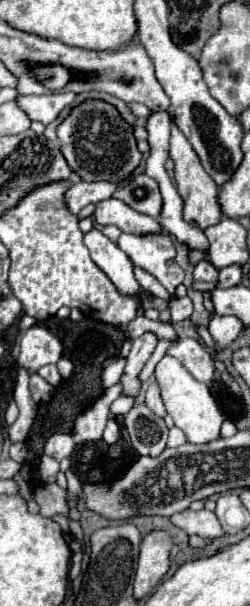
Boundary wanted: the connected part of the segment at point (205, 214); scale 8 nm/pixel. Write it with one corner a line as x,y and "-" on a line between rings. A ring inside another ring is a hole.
172,124
172,136
170,136
170,158
174,160
174,178
178,184
178,192
184,200
184,218
196,222
200,228
208,228
212,224
218,224
224,214
218,204
218,186
216,182
204,172
194,148
186,140
186,136
180,132
176,124

